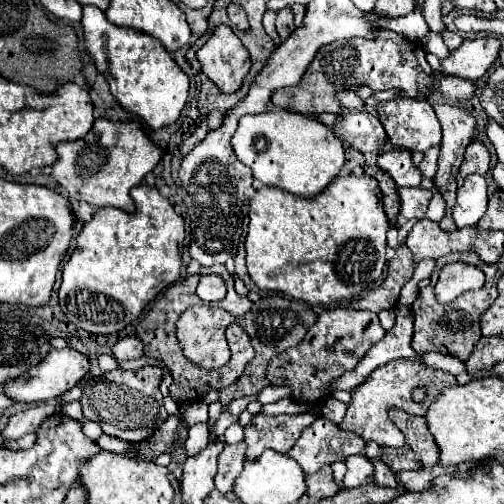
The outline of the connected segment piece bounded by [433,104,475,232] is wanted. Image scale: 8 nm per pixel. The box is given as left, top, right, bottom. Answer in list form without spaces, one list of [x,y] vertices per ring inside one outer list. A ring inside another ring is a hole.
[[[435,104],[435,114],[441,122],[441,130],[443,130],[443,140],[441,140],[441,154],[439,154],[439,170],[433,178],[433,182],[437,184],[439,192],[443,194],[445,202],[447,202],[447,210],[445,210],[445,216],[443,220],[439,222],[439,226],[445,230],[445,232],[453,232],[457,230],[455,222],[451,220],[451,210],[455,206],[455,190],[457,190],[457,172],[459,172],[459,166],[463,162],[463,152],[467,148],[467,144],[471,142],[473,134],[475,134],[475,118],[473,114],[467,110],[467,108],[461,108],[461,106],[455,106],[455,104]]]

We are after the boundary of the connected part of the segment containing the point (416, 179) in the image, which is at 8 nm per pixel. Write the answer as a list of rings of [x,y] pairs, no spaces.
[[[389,150],[381,152],[377,156],[377,166],[387,172],[397,186],[419,186],[421,184],[421,172],[413,164],[409,150]]]

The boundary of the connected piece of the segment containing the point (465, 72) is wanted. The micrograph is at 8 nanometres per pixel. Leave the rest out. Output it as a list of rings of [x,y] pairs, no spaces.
[[[485,36],[465,40],[459,48],[449,50],[449,56],[441,60],[441,72],[447,76],[459,76],[463,80],[481,78],[499,56],[499,38]]]

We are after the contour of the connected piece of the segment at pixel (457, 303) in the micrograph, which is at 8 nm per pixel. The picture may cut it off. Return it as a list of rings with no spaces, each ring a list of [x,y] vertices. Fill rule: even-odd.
[[[475,250],[471,252],[457,252],[457,254],[447,254],[447,256],[441,256],[437,258],[437,266],[431,274],[431,284],[427,288],[423,288],[417,296],[417,300],[413,302],[411,310],[413,310],[413,316],[415,316],[415,334],[413,334],[413,350],[417,354],[425,354],[425,352],[439,352],[439,354],[449,354],[449,356],[455,356],[459,360],[467,360],[469,354],[473,352],[473,346],[479,342],[481,338],[481,330],[479,330],[479,318],[481,314],[489,308],[491,300],[487,298],[487,288],[483,286],[479,292],[465,292],[461,294],[459,298],[455,298],[451,304],[439,304],[435,300],[435,294],[433,294],[433,286],[437,282],[437,276],[439,276],[439,270],[447,264],[447,262],[453,262],[453,260],[463,260],[467,264],[477,264],[479,266],[479,256],[475,254]]]

